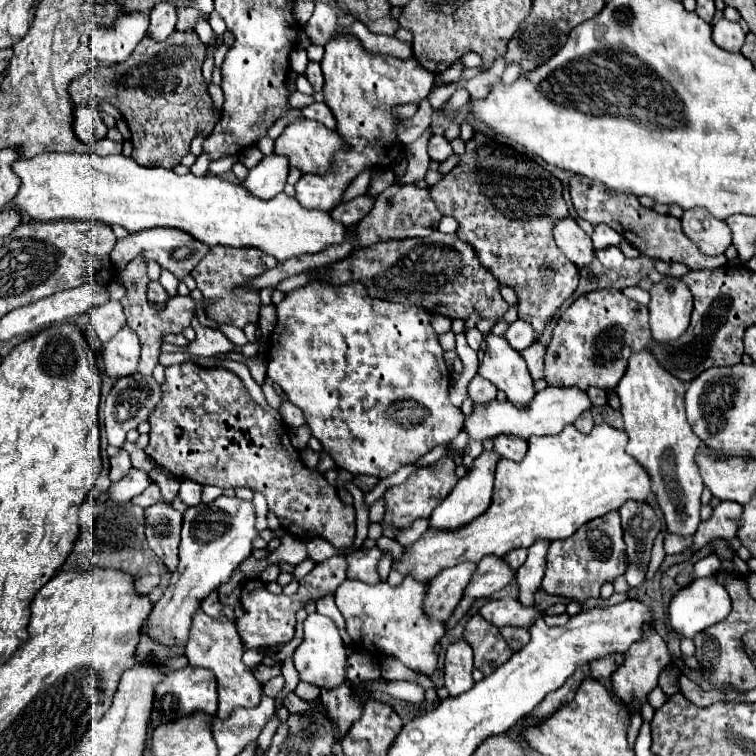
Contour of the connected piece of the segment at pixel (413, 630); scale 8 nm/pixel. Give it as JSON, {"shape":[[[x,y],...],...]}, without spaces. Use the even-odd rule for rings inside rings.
{"shape":[[[410,574],[400,586],[390,586],[388,582],[380,582],[376,586],[358,580],[342,582],[334,596],[354,646],[370,652],[372,656],[396,658],[414,672],[432,676],[438,668],[438,654],[434,652],[434,646],[444,636],[444,622],[432,620],[424,612],[428,586],[430,582],[418,582]]]}

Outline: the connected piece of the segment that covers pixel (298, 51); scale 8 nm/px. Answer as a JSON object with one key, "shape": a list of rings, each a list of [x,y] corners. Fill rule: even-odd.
{"shape":[[[294,48],[294,50],[292,50],[292,54],[290,54],[290,68],[292,68],[292,72],[304,74],[308,62],[310,62],[310,60],[308,60],[304,48]]]}

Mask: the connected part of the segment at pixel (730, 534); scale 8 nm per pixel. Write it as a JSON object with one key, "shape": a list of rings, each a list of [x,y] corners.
{"shape":[[[722,502],[720,506],[716,506],[712,518],[708,522],[700,522],[696,530],[694,550],[702,548],[704,544],[708,544],[714,538],[734,540],[738,536],[740,518],[742,518],[742,506],[734,502]]]}

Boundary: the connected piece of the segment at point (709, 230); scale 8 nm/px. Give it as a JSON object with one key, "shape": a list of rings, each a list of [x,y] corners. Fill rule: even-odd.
{"shape":[[[686,210],[682,216],[682,230],[700,248],[700,252],[708,256],[722,254],[732,244],[728,224],[706,210]]]}

